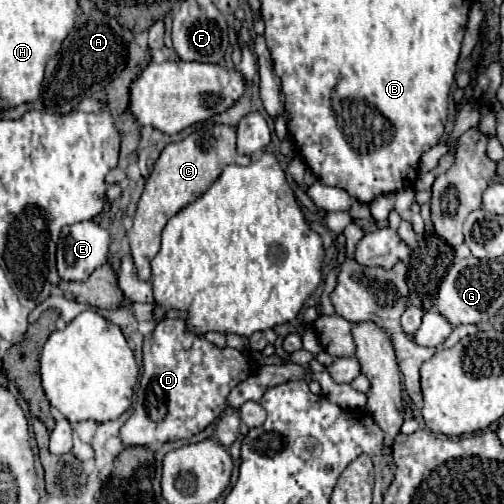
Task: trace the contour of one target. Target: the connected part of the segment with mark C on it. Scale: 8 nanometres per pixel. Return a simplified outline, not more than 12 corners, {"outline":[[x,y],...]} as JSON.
{"outline":[[236,128],[196,130],[162,150],[128,232],[140,280],[160,232],[236,152]]}

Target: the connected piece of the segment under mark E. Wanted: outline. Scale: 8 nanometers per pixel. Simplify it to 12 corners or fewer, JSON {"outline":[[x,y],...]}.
{"outline":[[92,220],[66,226],[56,264],[82,282],[108,260],[108,232]]}

